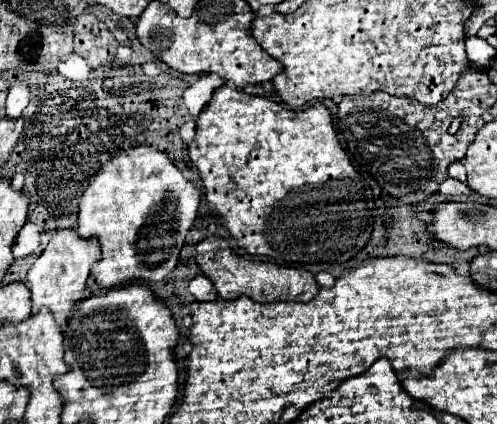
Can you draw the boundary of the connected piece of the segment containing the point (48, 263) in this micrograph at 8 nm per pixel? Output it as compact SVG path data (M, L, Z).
M75 229L57 231L27 273L27 287L31 291L33 313L37 313L41 307L49 307L53 315L69 317L73 309L81 303L89 271L93 263L97 263L99 259L101 259L101 247L97 245L95 237L85 239Z

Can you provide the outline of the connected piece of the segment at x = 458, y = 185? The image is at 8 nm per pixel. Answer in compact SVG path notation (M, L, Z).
M445 179L443 183L441 183L441 189L439 189L439 193L441 195L451 195L451 197L469 197L473 191L465 185L465 183L461 183L461 181L455 181L455 179Z

